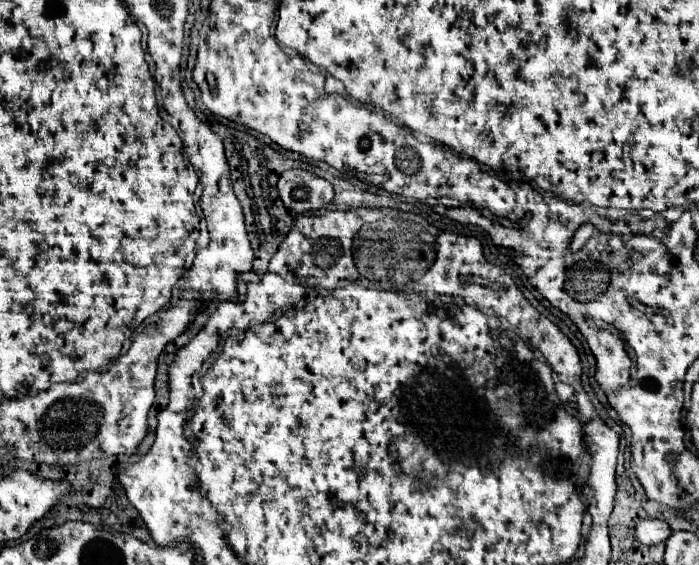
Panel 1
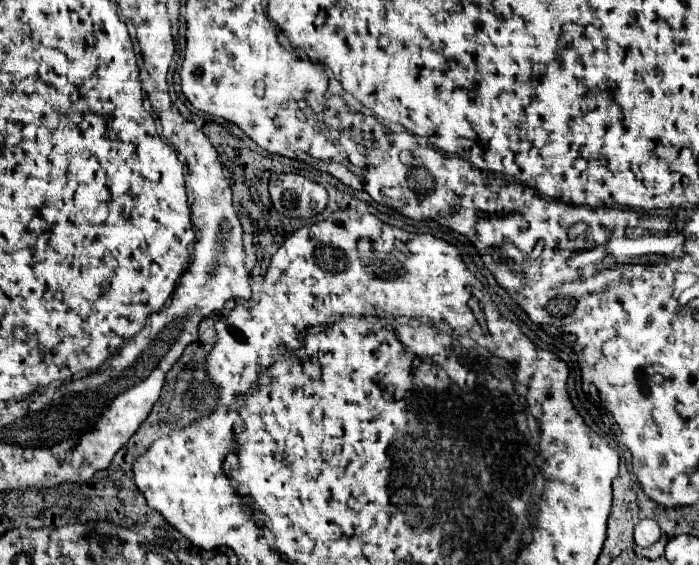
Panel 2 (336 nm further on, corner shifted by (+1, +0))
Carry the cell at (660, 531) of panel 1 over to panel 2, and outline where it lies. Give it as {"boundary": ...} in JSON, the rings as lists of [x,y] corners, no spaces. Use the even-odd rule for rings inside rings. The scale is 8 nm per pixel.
{"boundary":[[[641,518],[639,524],[635,526],[635,544],[637,546],[651,546],[659,540],[659,536],[661,536],[661,530],[655,520]]]}

